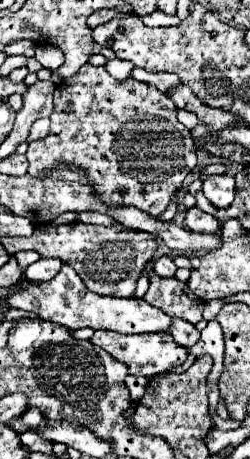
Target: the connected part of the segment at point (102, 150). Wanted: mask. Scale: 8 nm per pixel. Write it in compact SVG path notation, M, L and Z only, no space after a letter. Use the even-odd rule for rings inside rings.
M82 65L76 75L64 79L54 91L54 111L50 115L50 133L28 145L30 175L40 175L44 169L60 163L78 165L86 171L100 201L114 207L136 207L148 215L162 215L170 197L182 187L186 175L196 167L196 147L190 131L176 119L174 101L160 91L136 79L116 81L104 67Z

